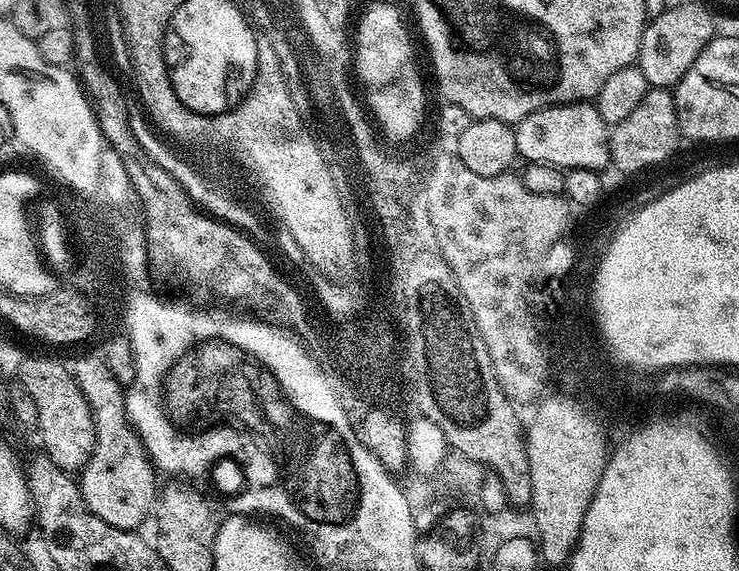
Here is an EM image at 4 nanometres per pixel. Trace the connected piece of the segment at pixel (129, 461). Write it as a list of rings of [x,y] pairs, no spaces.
[[[100,354],[78,357],[71,361],[70,371],[90,406],[94,420],[94,448],[78,476],[79,499],[94,515],[102,518],[102,522],[127,532],[139,529],[139,524],[153,515],[158,503],[158,472],[148,459],[140,437],[128,423],[128,411],[124,405],[125,385],[118,383],[110,370],[106,370],[106,362]]]

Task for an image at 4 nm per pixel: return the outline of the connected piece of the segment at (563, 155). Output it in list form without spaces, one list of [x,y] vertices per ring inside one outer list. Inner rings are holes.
[[[595,103],[553,104],[530,114],[515,125],[518,153],[525,161],[553,164],[565,170],[608,168],[608,138],[610,125],[598,114]]]

